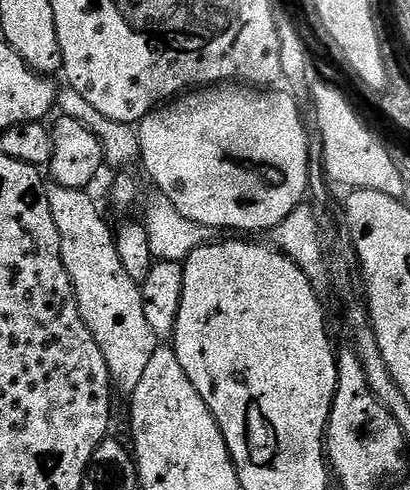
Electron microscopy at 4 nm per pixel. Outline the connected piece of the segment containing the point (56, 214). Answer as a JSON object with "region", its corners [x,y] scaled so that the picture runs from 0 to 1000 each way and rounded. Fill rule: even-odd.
{"region":[[[132,378],[117,380],[120,427],[129,435],[129,451],[139,459],[139,476],[149,484],[149,524],[159,549],[173,567],[173,580],[183,592],[183,612],[193,624],[193,645],[207,655],[217,680],[237,696],[246,720],[261,739],[261,751],[271,763],[271,778],[283,800],[300,798],[300,806],[317,810],[324,794],[344,780],[354,751],[363,745],[363,729],[393,704],[393,692],[376,684],[373,671],[354,651],[354,622],[346,614],[341,580],[305,557],[305,541],[295,541],[295,524],[280,506],[280,482],[273,457],[251,449],[241,422],[212,400],[210,388],[159,386]]]}

